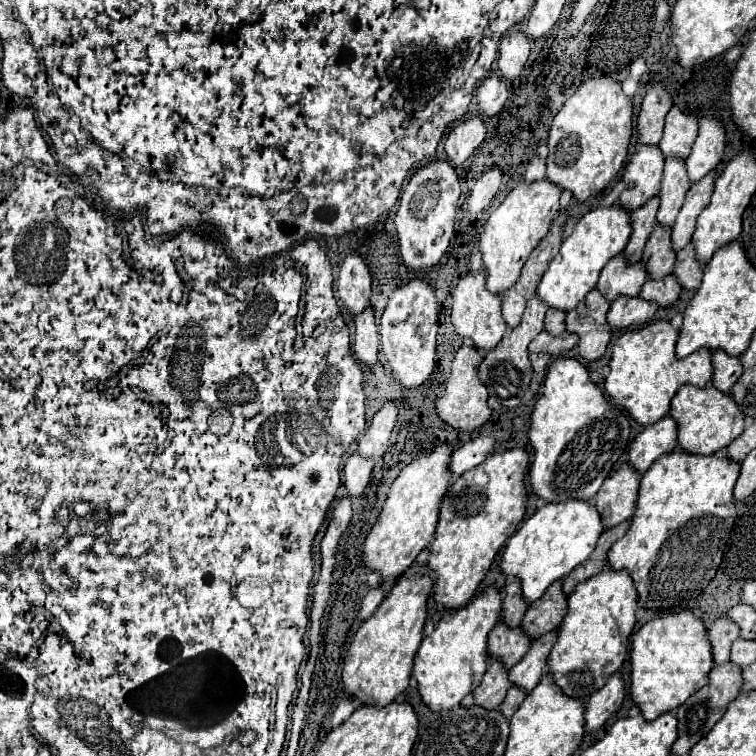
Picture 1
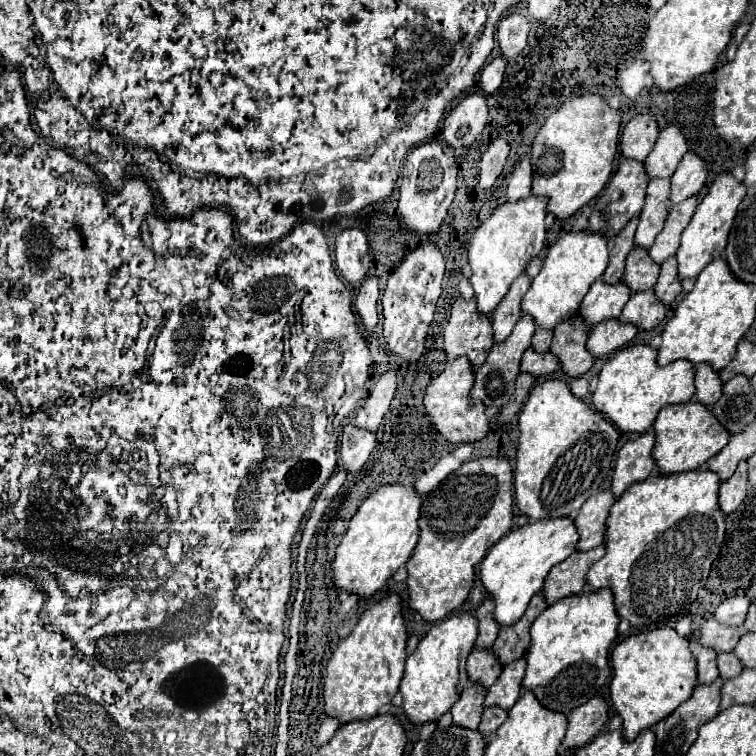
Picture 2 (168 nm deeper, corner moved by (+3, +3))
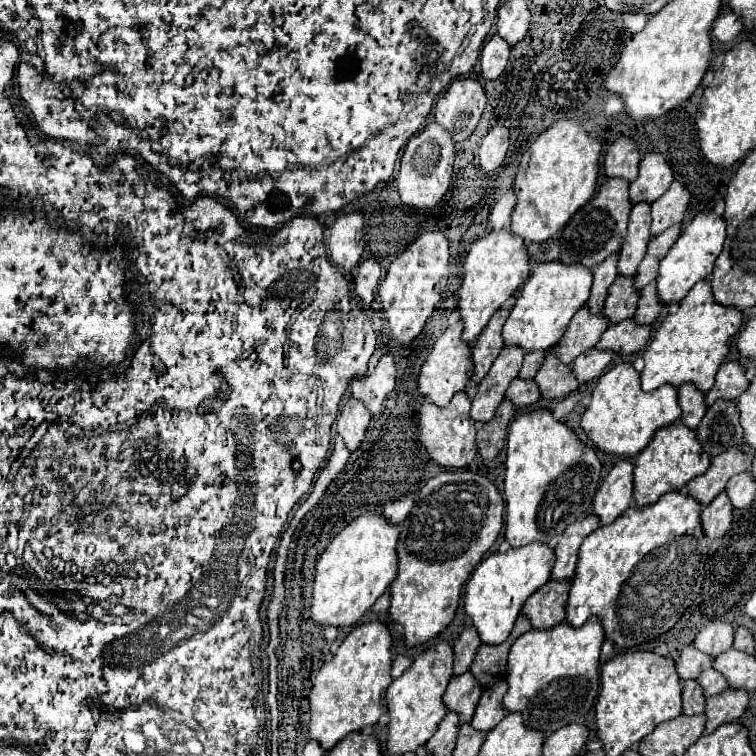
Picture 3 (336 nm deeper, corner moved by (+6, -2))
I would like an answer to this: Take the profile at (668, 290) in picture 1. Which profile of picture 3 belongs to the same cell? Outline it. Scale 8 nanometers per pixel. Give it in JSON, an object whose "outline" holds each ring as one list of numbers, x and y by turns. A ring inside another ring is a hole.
{"outline":[[630,317,616,325,610,325,604,331,598,349,612,349,616,353,630,355,644,349,650,341,650,335,652,335,650,325,638,325,636,319]]}

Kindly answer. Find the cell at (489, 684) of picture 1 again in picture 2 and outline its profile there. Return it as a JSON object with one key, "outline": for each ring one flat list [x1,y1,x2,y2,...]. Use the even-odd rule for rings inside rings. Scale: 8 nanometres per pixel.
{"outline":[[473,684,463,690,461,698,455,702,451,708,453,724,467,728,467,730,477,730,481,712,483,712,483,700,485,700,485,688,479,688,479,684]]}

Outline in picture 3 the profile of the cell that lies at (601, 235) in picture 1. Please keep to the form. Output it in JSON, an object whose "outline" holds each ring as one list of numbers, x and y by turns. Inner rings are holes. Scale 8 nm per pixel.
{"outline":[[544,261,532,269,532,275,524,283,516,305,504,325,506,345,520,345,524,351,554,347,574,313,588,301,592,287,592,269,586,265,568,265,562,261]]}

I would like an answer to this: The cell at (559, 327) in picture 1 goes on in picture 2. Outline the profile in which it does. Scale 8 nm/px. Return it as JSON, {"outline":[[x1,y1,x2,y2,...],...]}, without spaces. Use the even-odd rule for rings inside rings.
{"outline":[[537,328,535,334,533,334,533,340,531,340,531,348,537,350,537,352,547,352,549,344,551,344,551,336,553,336,551,332]]}

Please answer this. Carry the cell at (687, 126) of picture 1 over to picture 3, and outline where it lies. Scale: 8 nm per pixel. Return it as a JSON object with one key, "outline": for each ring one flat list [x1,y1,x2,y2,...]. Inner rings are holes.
{"outline":[[646,155,640,161,640,175,630,183,630,201,656,201,672,183,670,163,662,155]]}

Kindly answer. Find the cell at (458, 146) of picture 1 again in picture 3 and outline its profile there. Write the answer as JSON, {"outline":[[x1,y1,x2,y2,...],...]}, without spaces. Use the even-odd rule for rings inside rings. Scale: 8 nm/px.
{"outline":[[458,79,434,107,436,123,442,125,454,143,468,139,486,107,484,87,474,79]]}

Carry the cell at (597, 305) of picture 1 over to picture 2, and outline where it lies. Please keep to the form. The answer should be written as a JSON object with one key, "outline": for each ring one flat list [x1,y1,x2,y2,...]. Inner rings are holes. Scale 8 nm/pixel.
{"outline":[[573,316,571,320,559,324,559,328,553,332,549,348,561,362,561,370,571,378,583,376,593,366,593,358,585,350,589,330,583,326,585,324,579,316]]}

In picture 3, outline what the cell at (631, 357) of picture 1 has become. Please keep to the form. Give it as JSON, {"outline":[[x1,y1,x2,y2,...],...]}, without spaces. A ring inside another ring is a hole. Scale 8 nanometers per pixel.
{"outline":[[616,363,598,379,592,401,582,417,582,427,598,449,608,451,610,455,634,457,648,445,656,429,674,423,678,417,680,403,676,401,676,387,666,383,646,393,642,391,640,371,630,363]]}

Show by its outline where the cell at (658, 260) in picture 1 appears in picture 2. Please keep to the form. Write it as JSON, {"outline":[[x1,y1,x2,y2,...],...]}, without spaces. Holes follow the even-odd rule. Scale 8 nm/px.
{"outline":[[633,248,629,252,625,272,621,276,621,282,633,292,645,292,655,286,655,280,659,276,659,264,655,264,649,254,641,248]]}

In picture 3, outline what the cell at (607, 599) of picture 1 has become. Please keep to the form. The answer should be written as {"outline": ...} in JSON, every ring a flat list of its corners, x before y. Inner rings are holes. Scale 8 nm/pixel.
{"outline":[[590,617,582,627,572,627,568,621,554,625,552,629,530,629,520,635,508,655,508,693,504,697,504,707,508,711,524,713,526,725,552,735,556,729,584,721,588,711,594,707,600,689,600,647,604,643,604,627,600,617]]}

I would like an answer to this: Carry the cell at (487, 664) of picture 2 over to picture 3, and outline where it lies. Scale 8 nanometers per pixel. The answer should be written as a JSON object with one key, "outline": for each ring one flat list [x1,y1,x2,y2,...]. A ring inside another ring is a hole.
{"outline":[[466,671,462,675,452,677,446,693,444,693,444,703,450,711,458,711,460,723,468,723,474,715,474,709,482,697,484,689,478,685,476,677]]}

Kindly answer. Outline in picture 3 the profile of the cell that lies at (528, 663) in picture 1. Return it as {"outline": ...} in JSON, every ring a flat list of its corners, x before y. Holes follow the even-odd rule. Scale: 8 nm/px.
{"outline":[[500,681,492,689,484,691,484,695,482,695,478,707,476,707,476,713,474,713,472,721,470,721,474,729,490,731,504,719,504,715,508,713,504,709,504,705,502,705,502,699,504,699,506,691,508,691,508,683,506,681]]}

